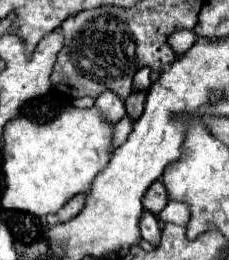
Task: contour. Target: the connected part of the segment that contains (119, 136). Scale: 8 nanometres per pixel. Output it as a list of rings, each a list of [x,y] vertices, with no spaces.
[[[125,116],[121,122],[117,122],[117,124],[115,124],[115,134],[113,134],[115,142],[113,142],[113,148],[111,148],[111,152],[113,152],[115,148],[119,148],[119,146],[121,146],[121,144],[127,140],[129,132],[131,132],[131,120]]]

